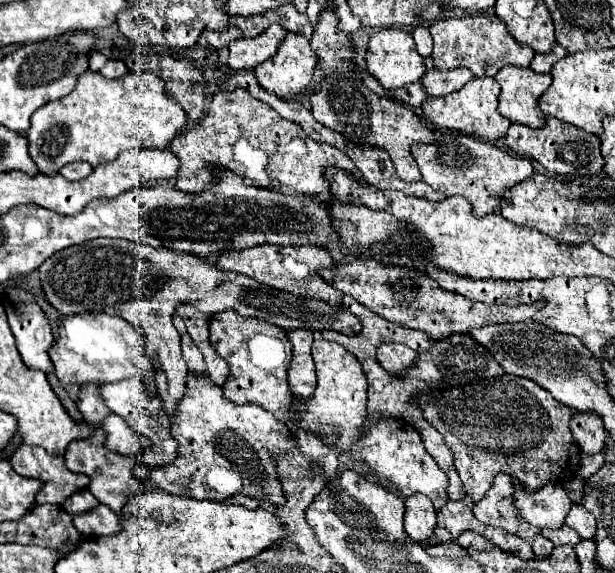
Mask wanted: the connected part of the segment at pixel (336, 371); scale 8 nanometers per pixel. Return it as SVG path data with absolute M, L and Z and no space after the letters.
M314 338L312 358L316 364L318 388L312 400L296 400L294 412L300 416L296 426L320 432L324 442L336 446L340 452L350 452L354 458L360 456L372 470L376 470L378 478L392 482L404 498L426 494L434 502L434 508L440 510L448 502L448 476L426 452L420 434L406 420L394 418L380 418L374 426L362 426L362 420L366 418L366 376L356 356L336 342Z

